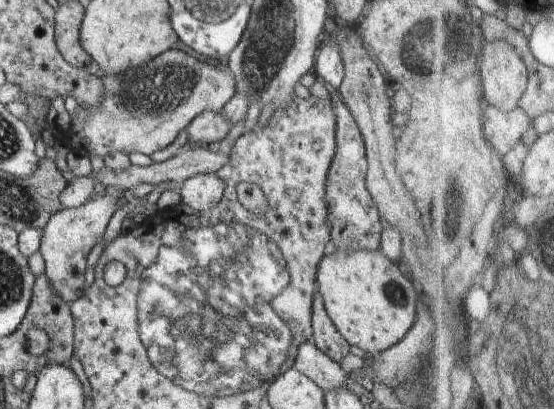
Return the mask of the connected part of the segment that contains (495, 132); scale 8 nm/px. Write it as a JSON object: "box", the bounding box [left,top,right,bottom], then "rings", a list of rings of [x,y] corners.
{"box":[486,105,537,154],"rings":[[[494,105],[490,106],[486,112],[488,112],[486,114],[488,116],[486,120],[488,138],[504,154],[512,152],[537,122],[522,106],[512,112],[506,112]]]}

